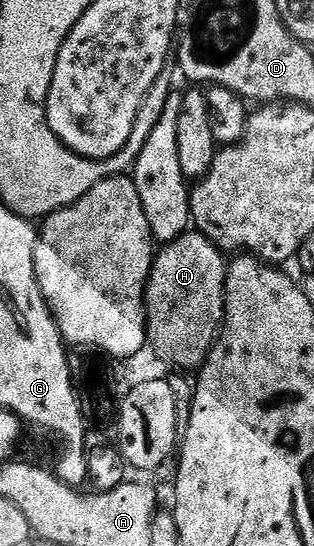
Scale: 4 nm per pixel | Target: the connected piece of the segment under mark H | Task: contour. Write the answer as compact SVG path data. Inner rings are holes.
M196 230L170 239L165 249L158 251L153 258L153 269L145 287L145 330L147 344L154 348L177 370L200 369L209 352L217 342L217 337L225 323L225 273L227 260L222 249Z

